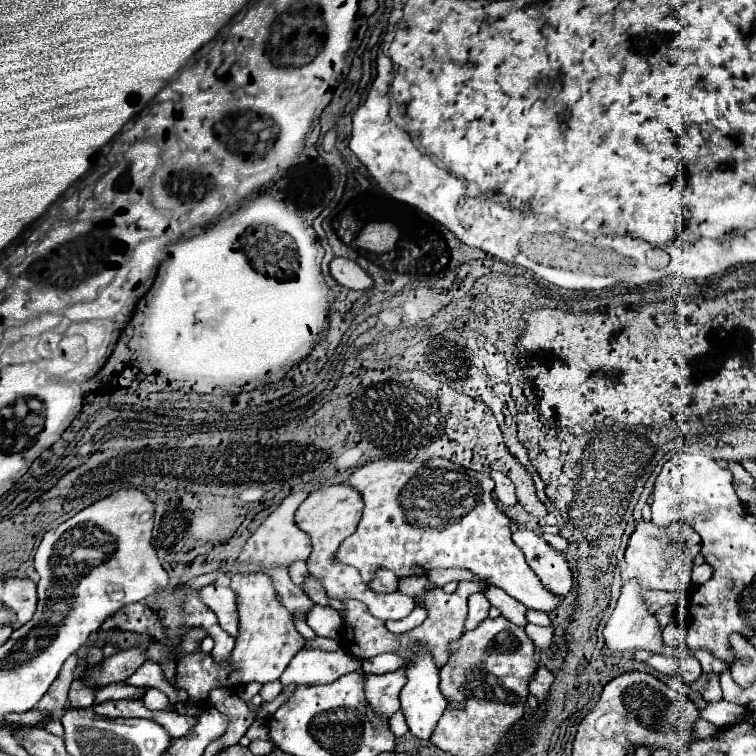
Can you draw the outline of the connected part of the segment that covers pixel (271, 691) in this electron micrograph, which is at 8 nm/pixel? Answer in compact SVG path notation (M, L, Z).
M275 680L275 682L267 682L267 684L263 684L259 696L263 698L263 702L271 702L273 698L279 696L279 692L281 692L281 682Z

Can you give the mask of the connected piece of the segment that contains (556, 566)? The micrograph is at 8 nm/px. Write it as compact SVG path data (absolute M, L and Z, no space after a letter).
M531 530L513 532L513 542L523 550L529 568L541 580L543 588L551 594L565 596L571 588L571 570L561 556L561 552L553 550L547 542L543 542Z

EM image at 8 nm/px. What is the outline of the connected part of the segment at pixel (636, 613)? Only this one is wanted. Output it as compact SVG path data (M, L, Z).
M629 580L621 586L617 606L615 606L611 618L607 620L605 642L613 650L651 650L655 654L667 654L667 652L671 652L671 648L667 648L661 642L661 628L659 628L655 616L647 610L647 602L643 600L641 594L643 594L643 586L639 586L637 580L633 580L633 582Z

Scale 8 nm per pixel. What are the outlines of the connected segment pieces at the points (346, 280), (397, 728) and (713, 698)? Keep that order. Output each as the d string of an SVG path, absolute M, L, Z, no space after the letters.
M333 258L329 264L329 274L337 284L351 290L365 290L373 284L371 276L363 268L359 268L353 260L347 258Z
M393 714L391 718L389 718L391 722L389 722L389 730L395 734L395 736L403 736L405 732L407 732L407 724L405 724L405 718L403 718L403 714Z
M709 672L709 674L707 674L707 686L705 686L703 698L705 698L707 702L717 702L717 700L721 700L719 674L715 674L715 672Z

